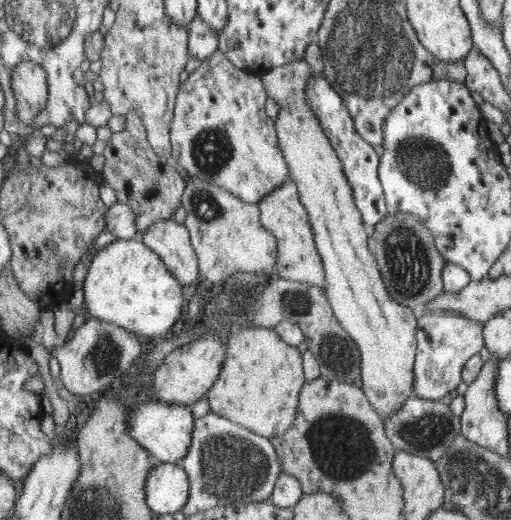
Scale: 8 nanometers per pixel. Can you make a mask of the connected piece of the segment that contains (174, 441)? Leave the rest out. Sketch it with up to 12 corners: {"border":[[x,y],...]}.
{"border":[[152,397],[128,414],[158,462],[180,463],[195,435],[191,406]]}

